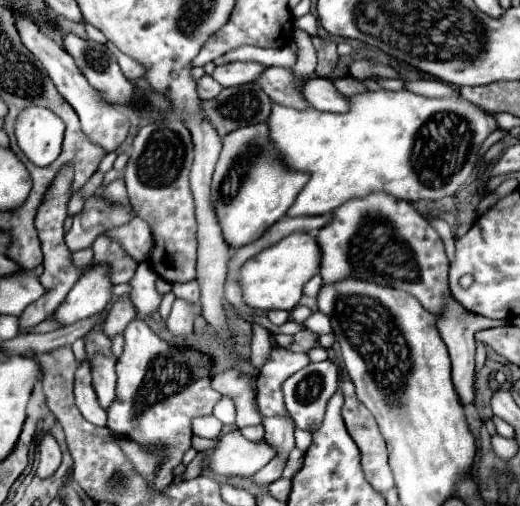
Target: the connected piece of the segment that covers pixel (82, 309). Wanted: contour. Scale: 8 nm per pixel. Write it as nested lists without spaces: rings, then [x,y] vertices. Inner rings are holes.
[[[105,266],[91,268],[77,286],[67,294],[67,300],[53,312],[53,318],[61,326],[75,324],[77,320],[91,318],[97,312],[105,310],[111,302],[111,282]]]

